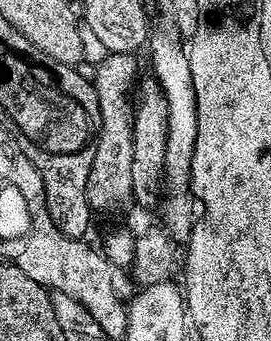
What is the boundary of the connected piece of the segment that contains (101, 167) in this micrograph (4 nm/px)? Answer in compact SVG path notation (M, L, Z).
M118 51L109 53L96 64L97 79L95 86L97 96L99 97L99 109L101 110L101 129L97 137L97 152L93 162L87 191L89 203L92 205L94 212L105 215L117 215L120 211L125 211L129 206L135 203L135 181L136 175L133 174L133 158L135 149L133 148L133 108L134 104L129 103L129 90L133 87L133 82L137 79L137 59L129 51Z

